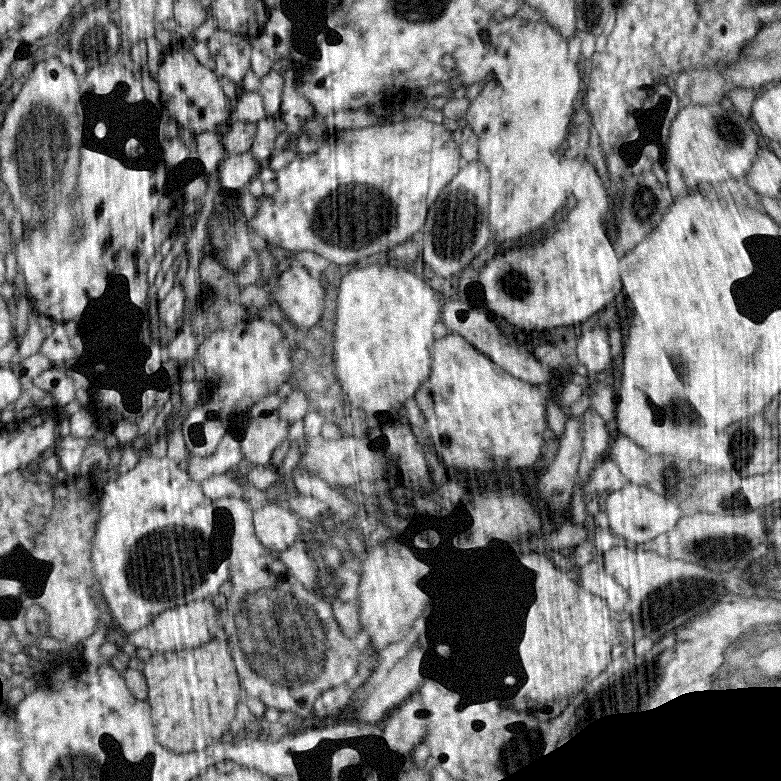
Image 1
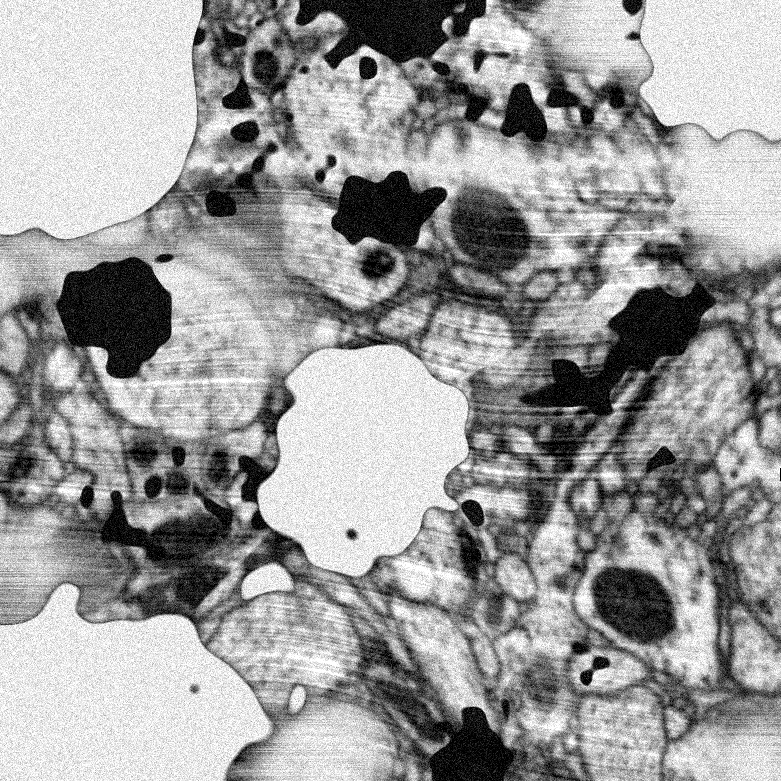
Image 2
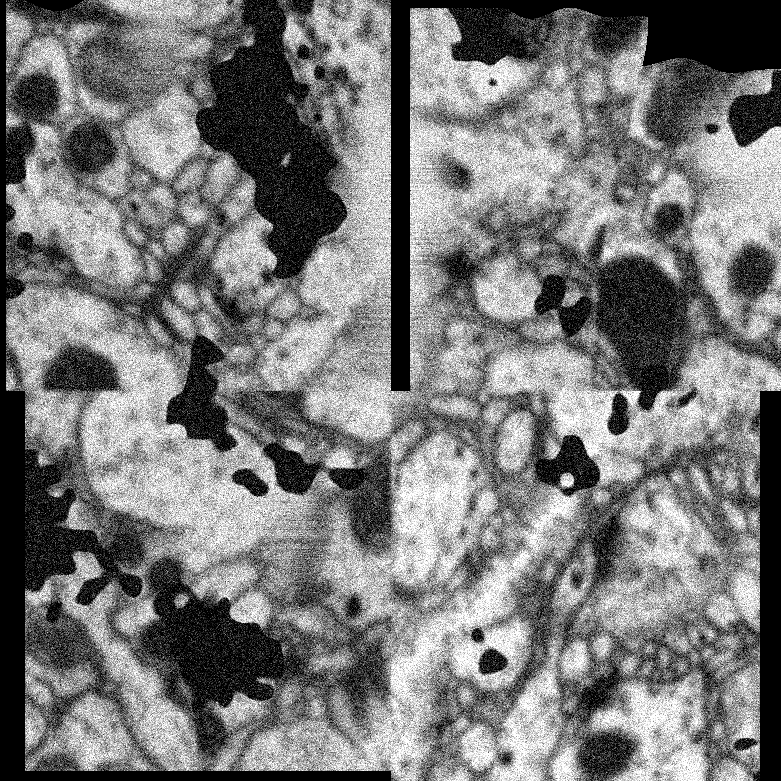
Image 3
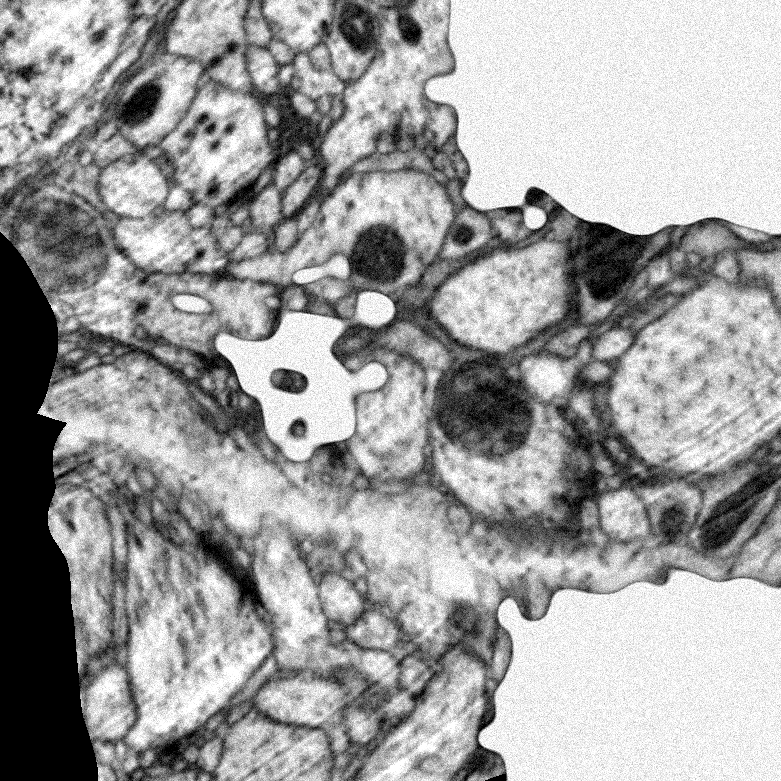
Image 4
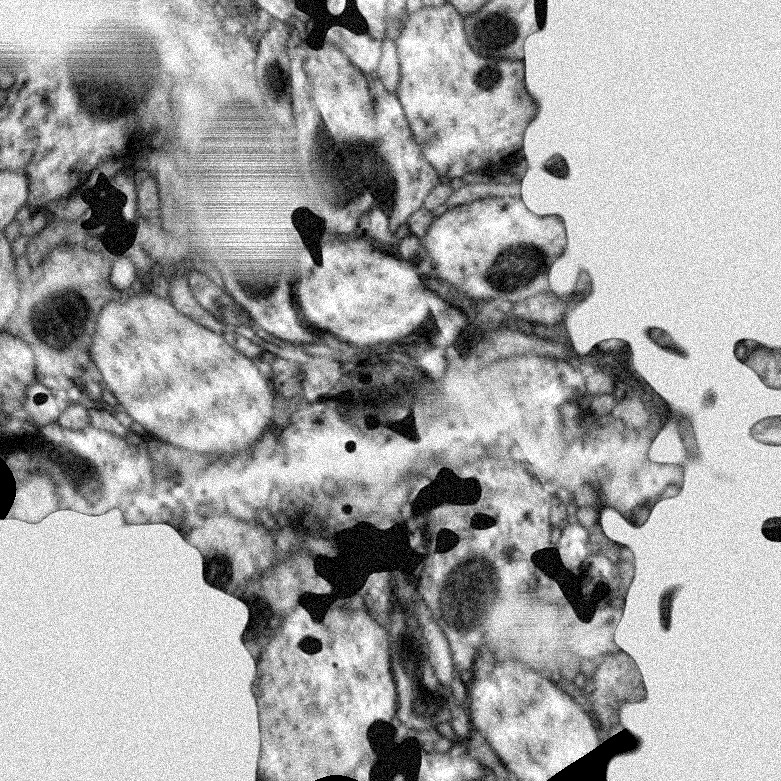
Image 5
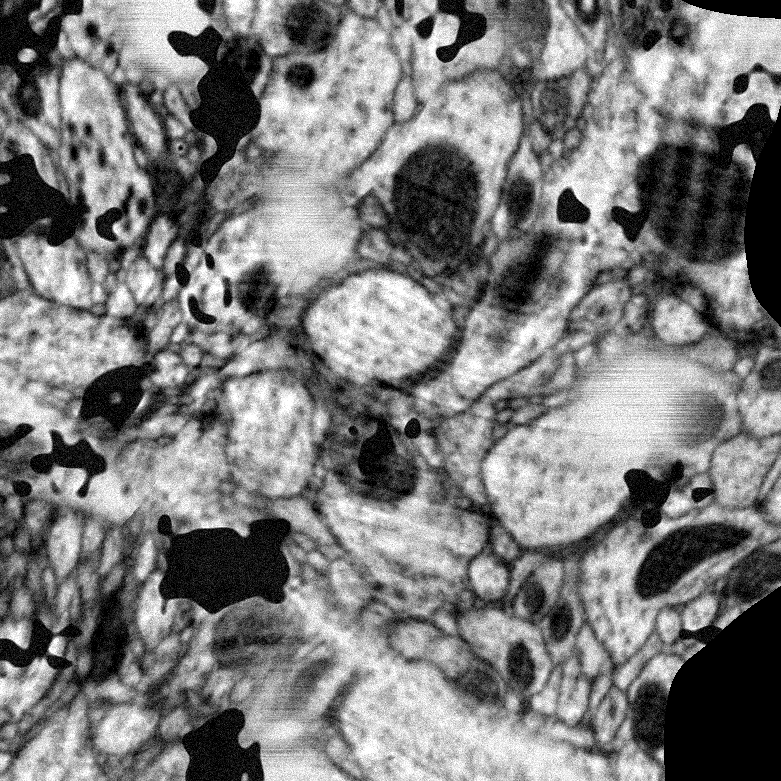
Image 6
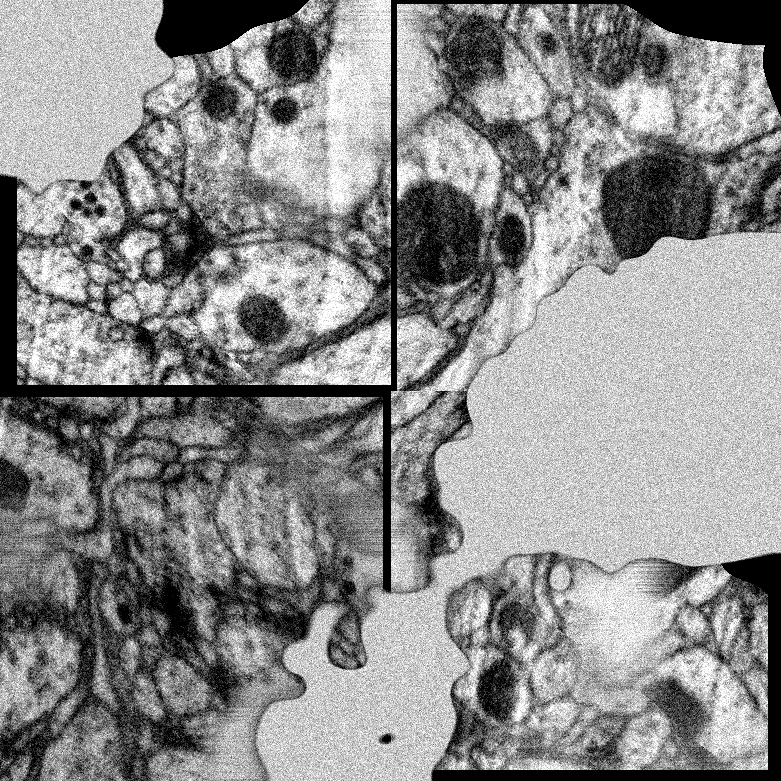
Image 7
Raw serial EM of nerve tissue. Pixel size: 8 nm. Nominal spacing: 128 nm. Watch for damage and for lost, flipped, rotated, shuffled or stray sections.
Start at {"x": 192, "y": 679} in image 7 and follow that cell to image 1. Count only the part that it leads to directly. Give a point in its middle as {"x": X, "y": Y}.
{"x": 276, "y": 527}

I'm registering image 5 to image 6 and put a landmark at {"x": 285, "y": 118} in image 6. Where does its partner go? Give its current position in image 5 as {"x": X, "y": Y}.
{"x": 500, "y": 122}

